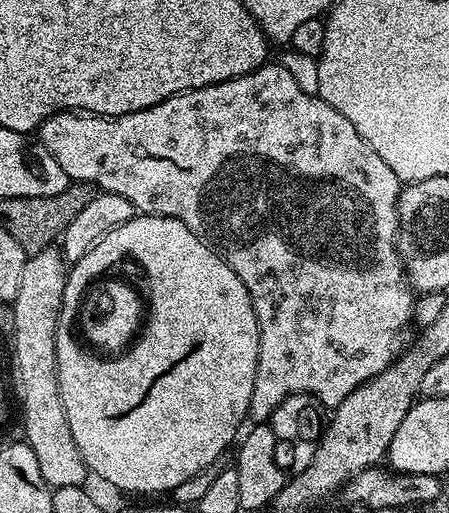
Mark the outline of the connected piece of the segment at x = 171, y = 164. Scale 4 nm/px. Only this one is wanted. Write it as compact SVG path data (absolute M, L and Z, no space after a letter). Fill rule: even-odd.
M266 63L260 65L255 71L251 71L247 75L232 77L223 83L215 83L207 87L188 89L186 93L180 93L174 97L163 99L163 103L155 103L143 111L124 113L118 117L86 115L81 111L56 113L42 123L39 136L41 136L39 137L39 143L51 155L51 159L55 159L55 163L59 163L59 167L63 167L63 171L69 176L70 182L86 181L87 183L96 185L102 193L123 195L123 199L127 199L138 214L152 215L154 217L170 217L176 221L181 221L199 240L206 241L209 246L224 259L227 267L231 267L231 271L235 271L235 275L239 275L239 279L243 279L243 287L247 287L247 295L251 295L251 307L257 316L257 326L259 327L259 359L257 360L255 387L251 391L251 403L249 404L249 417L252 418L254 422L268 422L272 413L276 411L277 405L283 403L285 399L295 393L305 393L307 396L315 398L322 406L336 407L339 403L343 403L343 399L347 399L347 395L351 395L351 391L355 391L355 387L367 383L375 375L382 373L390 363L397 360L397 358L405 352L407 346L410 344L411 336L409 337L409 327L411 328L414 324L415 293L411 288L410 282L407 280L407 269L403 264L402 254L401 257L397 254L397 241L399 245L397 201L401 197L403 182L395 175L395 171L391 171L391 167L387 167L387 163L383 163L383 159L379 159L379 155L373 150L371 143L367 143L367 139L363 139L363 135L359 135L359 132L352 126L351 119L347 119L341 115L339 111L335 110L334 107L327 104L323 98L319 97L316 92L310 91L310 93L308 93L308 91L297 82L296 75L293 74L287 66Z

